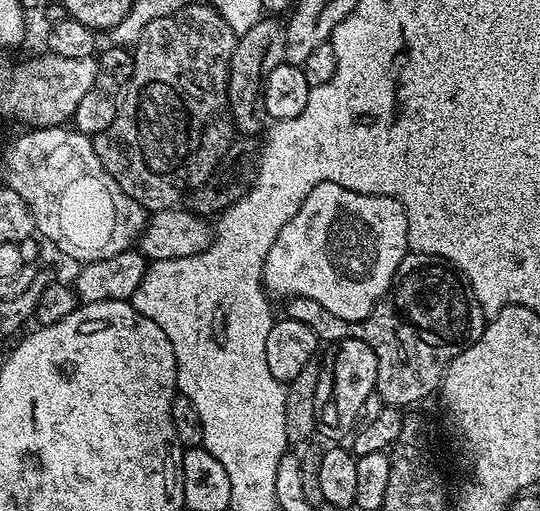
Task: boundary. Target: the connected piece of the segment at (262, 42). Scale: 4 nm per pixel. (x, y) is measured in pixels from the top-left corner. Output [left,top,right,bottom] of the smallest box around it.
[228,19,284,136]

